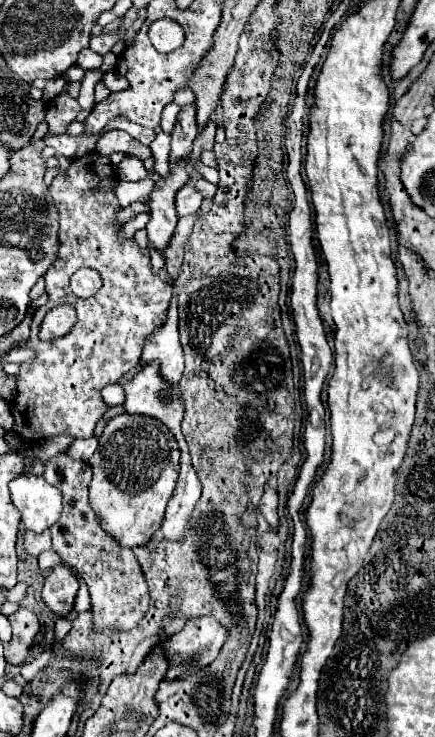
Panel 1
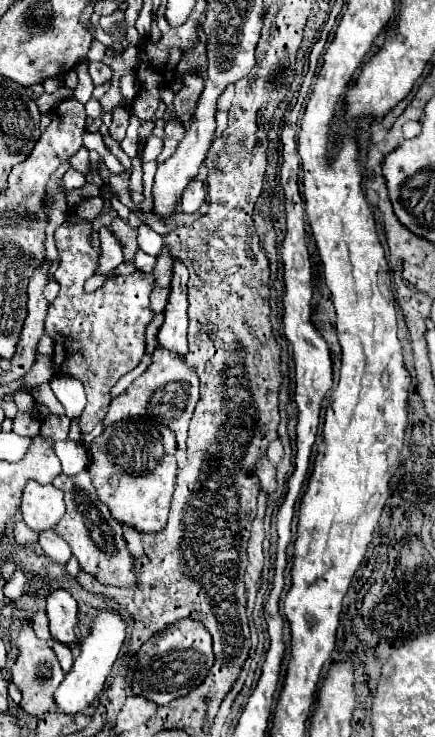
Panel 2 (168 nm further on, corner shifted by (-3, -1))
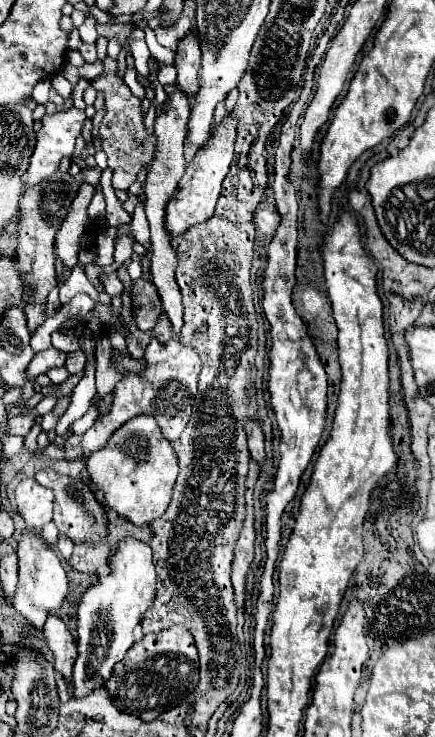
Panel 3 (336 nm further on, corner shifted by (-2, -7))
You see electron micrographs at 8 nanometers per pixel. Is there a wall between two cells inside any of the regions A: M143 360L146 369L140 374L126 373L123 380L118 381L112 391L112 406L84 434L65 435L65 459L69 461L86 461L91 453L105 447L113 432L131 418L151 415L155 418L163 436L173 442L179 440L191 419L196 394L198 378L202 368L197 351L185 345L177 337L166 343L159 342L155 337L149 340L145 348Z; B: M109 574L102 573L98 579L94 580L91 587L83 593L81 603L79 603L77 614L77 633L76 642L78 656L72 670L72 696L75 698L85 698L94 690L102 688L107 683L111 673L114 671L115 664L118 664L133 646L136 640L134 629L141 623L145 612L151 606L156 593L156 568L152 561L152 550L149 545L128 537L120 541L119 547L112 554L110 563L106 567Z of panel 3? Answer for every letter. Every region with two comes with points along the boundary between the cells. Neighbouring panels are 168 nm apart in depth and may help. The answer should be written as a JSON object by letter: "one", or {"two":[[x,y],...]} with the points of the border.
{"A":"one","B":"one"}

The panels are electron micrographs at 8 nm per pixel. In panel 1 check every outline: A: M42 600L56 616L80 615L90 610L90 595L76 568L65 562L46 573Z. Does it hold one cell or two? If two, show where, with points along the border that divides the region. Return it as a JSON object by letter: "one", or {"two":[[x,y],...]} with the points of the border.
{"A":{"two":[[79,579],[75,597],[71,614]]}}

